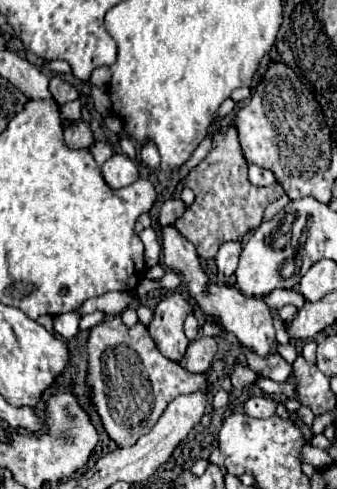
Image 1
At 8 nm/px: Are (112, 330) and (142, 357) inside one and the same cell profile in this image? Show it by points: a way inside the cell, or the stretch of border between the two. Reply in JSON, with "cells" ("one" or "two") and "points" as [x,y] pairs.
{"cells":"one","points":[[143,353]]}

